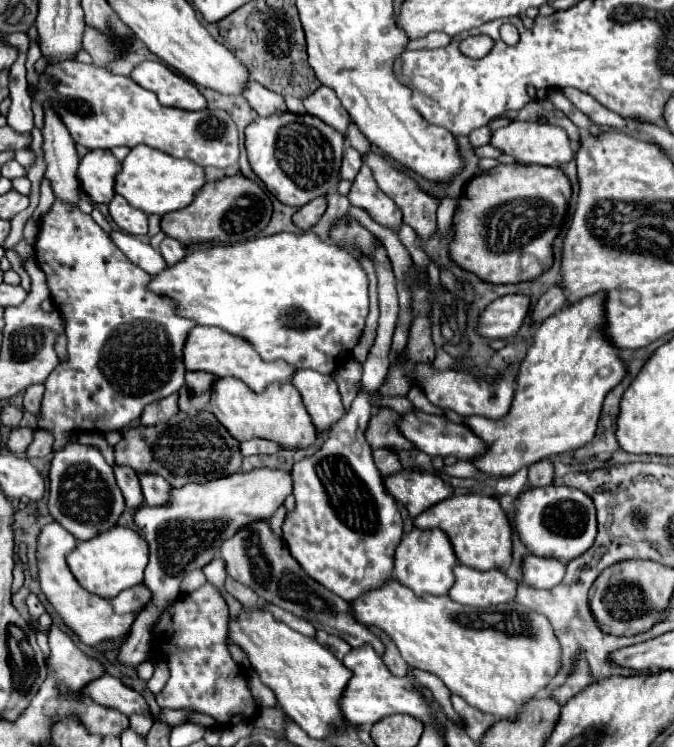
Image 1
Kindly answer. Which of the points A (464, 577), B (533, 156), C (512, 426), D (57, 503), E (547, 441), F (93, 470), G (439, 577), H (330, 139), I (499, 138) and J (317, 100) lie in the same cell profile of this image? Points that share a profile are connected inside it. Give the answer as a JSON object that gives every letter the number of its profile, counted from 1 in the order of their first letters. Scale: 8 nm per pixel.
{"A":1,"B":2,"C":3,"D":4,"E":3,"F":4,"G":5,"H":6,"I":2,"J":7}

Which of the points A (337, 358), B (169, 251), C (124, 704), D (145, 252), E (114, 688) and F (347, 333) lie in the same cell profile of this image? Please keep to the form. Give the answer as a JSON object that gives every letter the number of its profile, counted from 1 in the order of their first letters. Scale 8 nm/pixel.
{"A":1,"B":2,"C":3,"D":4,"E":3,"F":1}

